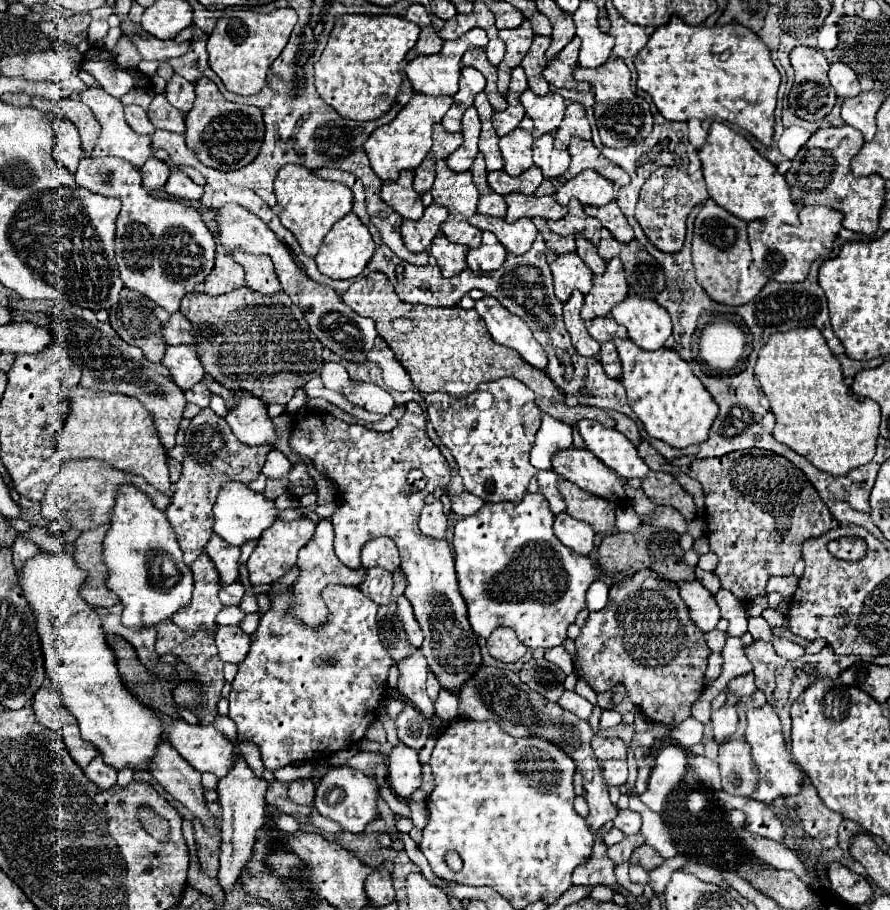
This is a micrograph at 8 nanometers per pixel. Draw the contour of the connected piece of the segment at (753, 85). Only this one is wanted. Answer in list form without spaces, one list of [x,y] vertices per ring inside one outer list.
[[[673,16],[669,24],[659,26],[649,44],[645,44],[643,52],[635,56],[637,68],[637,88],[647,92],[657,110],[673,122],[687,122],[691,118],[711,118],[719,116],[737,124],[739,128],[751,132],[763,146],[769,146],[773,140],[773,124],[775,124],[775,102],[779,90],[779,72],[771,62],[769,48],[761,42],[761,38],[741,24],[725,24],[725,26],[687,26],[679,16]]]

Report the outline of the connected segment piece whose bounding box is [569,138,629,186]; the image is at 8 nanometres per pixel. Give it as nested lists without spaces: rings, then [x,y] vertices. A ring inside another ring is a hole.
[[[573,138],[569,144],[569,154],[571,154],[571,166],[569,166],[569,174],[575,176],[587,168],[599,172],[601,176],[605,176],[607,180],[627,186],[629,184],[629,174],[619,168],[617,164],[613,164],[611,160],[607,160],[595,146],[591,140],[583,140],[583,138]]]

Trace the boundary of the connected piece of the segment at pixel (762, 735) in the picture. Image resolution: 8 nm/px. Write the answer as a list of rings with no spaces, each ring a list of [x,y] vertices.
[[[765,704],[763,708],[747,712],[745,740],[749,742],[753,760],[759,768],[759,784],[757,784],[757,790],[749,796],[751,800],[763,802],[763,804],[773,804],[777,798],[793,796],[793,794],[801,792],[805,774],[793,762],[793,758],[787,754],[787,746],[785,746],[785,740],[783,740],[783,734],[781,734],[781,722],[779,722],[779,716],[773,710],[773,706]]]

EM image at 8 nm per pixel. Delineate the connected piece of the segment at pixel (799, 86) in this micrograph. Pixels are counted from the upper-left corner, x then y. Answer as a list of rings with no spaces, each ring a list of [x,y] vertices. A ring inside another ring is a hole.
[[[797,46],[791,50],[791,64],[795,68],[795,84],[793,92],[789,92],[789,104],[795,108],[795,114],[803,120],[815,122],[825,118],[831,108],[837,104],[837,94],[831,90],[831,82],[827,78],[829,62],[823,56],[823,52],[809,48],[809,46]]]

